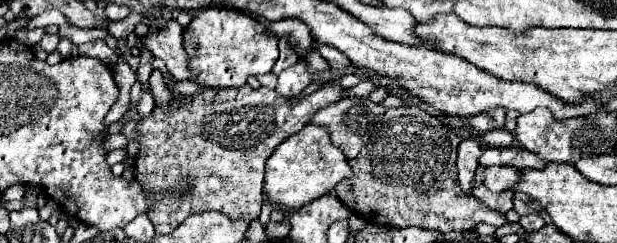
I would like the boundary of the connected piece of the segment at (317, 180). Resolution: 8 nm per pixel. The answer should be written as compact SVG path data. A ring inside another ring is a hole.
M306 124L300 132L286 138L266 160L264 194L268 200L288 212L302 208L304 204L328 194L340 180L352 176L350 160L344 156L328 136L328 128Z

